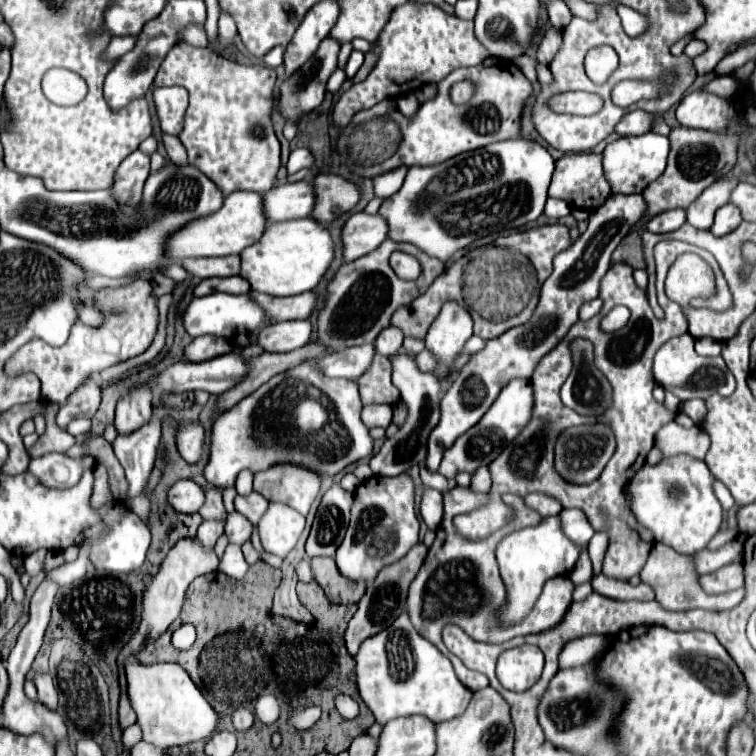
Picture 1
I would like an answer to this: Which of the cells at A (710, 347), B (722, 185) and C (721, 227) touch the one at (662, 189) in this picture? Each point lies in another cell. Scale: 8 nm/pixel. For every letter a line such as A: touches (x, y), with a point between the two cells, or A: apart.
A: apart
B: touches (705, 189)
C: apart

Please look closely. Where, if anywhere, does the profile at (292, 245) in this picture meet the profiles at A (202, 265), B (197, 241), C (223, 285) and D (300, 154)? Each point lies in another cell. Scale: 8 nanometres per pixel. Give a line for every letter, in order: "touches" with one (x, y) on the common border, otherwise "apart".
A: touches (239, 264)
B: touches (254, 241)
C: touches (246, 280)
D: apart

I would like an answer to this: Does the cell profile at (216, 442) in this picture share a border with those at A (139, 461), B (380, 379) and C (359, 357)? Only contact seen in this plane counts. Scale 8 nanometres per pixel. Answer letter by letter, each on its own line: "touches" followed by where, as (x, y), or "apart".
A: apart
B: touches (358, 393)
C: touches (332, 377)

